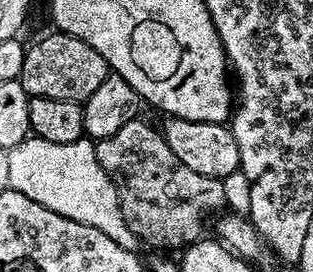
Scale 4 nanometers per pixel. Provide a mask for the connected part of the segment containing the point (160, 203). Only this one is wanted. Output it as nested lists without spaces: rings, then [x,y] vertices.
[[[144,119],[127,123],[127,127],[122,127],[120,131],[115,131],[115,135],[96,142],[96,146],[97,161],[117,188],[121,214],[124,215],[133,234],[144,244],[146,241],[157,249],[181,251],[185,246],[202,240],[204,233],[201,232],[205,229],[205,220],[209,216],[212,218],[218,212],[216,209],[225,201],[226,182],[222,178],[199,175],[199,171],[191,171],[191,167],[184,165],[176,157],[175,151],[167,147],[164,132],[160,128],[152,129]]]

